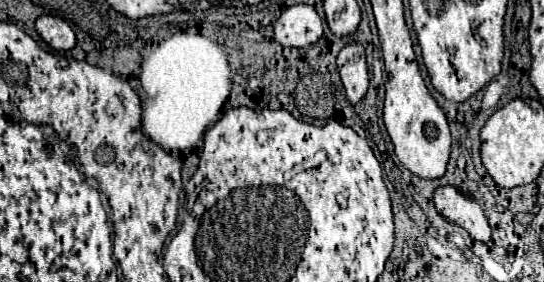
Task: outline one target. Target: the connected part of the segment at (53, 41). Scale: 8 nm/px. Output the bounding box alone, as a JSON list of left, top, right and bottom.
[35,16,75,50]

